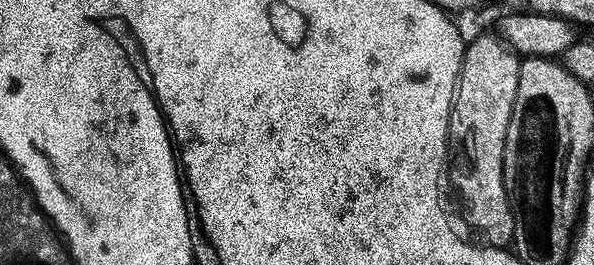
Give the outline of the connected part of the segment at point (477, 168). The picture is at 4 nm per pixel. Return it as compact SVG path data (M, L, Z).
M481 35L478 39L468 40L461 62L461 76L457 79L451 119L456 134L458 131L465 142L465 155L469 158L469 172L461 187L465 211L470 221L481 230L480 238L488 246L508 248L513 242L515 217L505 188L503 157L507 125L515 105L515 89L519 89L522 60L504 39L493 35Z

